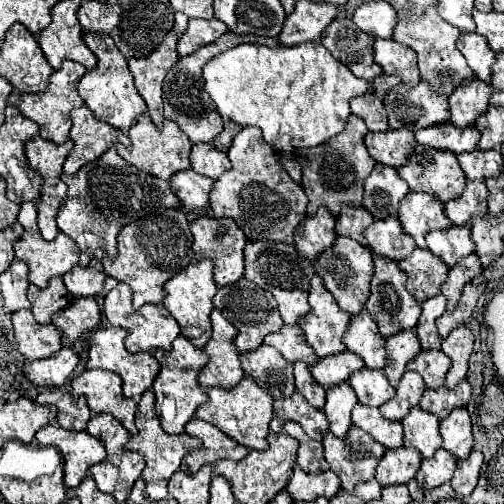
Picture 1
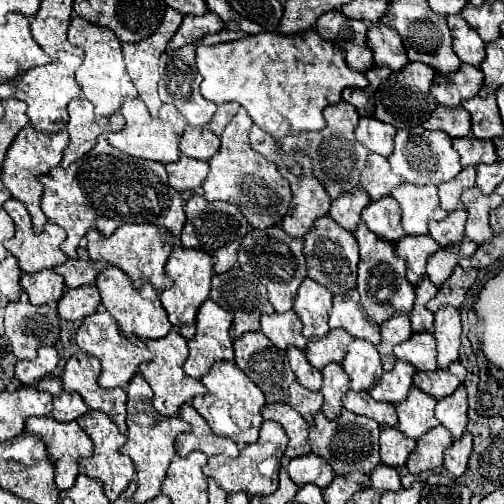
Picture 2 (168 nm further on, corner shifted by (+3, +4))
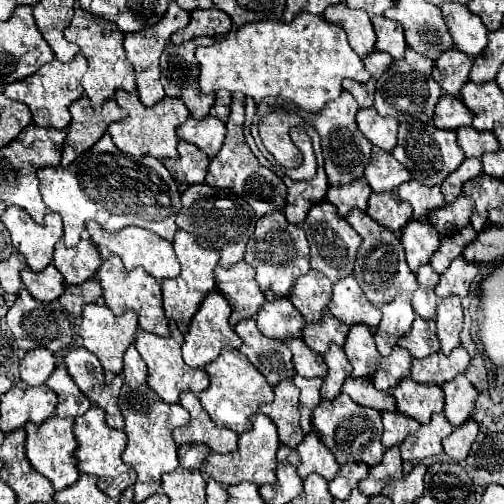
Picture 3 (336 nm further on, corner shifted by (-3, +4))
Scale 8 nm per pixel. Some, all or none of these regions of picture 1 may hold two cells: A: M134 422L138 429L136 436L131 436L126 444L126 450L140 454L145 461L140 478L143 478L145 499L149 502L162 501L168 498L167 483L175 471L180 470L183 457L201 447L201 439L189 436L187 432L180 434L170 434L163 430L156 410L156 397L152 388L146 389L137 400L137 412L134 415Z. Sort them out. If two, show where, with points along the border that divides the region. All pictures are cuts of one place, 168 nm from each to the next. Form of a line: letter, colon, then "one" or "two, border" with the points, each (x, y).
A: one

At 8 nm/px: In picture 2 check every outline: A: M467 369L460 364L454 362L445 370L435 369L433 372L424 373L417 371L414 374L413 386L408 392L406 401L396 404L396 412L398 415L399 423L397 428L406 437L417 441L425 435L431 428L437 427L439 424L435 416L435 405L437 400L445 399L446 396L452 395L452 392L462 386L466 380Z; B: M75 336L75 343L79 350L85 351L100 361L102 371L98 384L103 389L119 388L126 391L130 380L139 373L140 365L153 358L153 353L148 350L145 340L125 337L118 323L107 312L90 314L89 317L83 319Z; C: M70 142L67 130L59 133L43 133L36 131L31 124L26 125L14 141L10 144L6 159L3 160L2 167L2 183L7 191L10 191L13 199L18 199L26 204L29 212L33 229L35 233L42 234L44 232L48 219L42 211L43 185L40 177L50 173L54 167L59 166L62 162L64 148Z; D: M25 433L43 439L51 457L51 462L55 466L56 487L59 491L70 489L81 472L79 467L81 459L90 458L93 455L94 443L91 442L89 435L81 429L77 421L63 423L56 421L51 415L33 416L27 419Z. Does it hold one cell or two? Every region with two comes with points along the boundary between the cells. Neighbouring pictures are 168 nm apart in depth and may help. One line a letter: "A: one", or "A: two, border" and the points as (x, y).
A: two, border (413, 386), (416, 386), (424, 393), (430, 394), (436, 400)
B: one
C: one
D: one

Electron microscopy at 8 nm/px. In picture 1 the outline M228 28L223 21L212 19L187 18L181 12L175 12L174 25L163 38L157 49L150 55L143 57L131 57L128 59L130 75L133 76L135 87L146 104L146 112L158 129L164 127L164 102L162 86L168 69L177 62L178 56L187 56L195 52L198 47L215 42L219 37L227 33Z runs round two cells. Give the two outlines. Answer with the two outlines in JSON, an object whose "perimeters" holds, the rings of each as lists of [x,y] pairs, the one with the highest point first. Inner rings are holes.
{"perimeters":[[[[175,12],[174,25],[150,55],[128,59],[130,75],[146,104],[146,112],[158,129],[164,127],[162,86],[168,69],[177,62],[177,40],[188,26],[187,15]]],[[[188,18],[187,29],[177,40],[176,50],[178,56],[191,55],[198,47],[215,42],[227,31],[227,25],[217,18],[209,20]]]]}

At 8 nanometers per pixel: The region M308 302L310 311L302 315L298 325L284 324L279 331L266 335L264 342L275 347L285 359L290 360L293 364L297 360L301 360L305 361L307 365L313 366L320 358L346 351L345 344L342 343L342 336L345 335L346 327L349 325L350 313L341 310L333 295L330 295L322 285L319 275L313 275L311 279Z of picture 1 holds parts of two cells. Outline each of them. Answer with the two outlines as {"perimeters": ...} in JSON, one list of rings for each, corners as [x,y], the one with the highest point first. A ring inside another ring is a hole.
{"perimeters":[[[[313,275],[308,296],[310,311],[299,319],[307,344],[320,358],[346,351],[342,343],[350,313],[342,311],[333,295],[326,291],[319,275]]],[[[284,324],[279,331],[269,333],[265,336],[265,344],[275,347],[285,359],[291,363],[297,360],[305,361],[307,365],[313,366],[320,359],[314,353],[313,347],[307,344],[305,333],[298,325]]]]}

